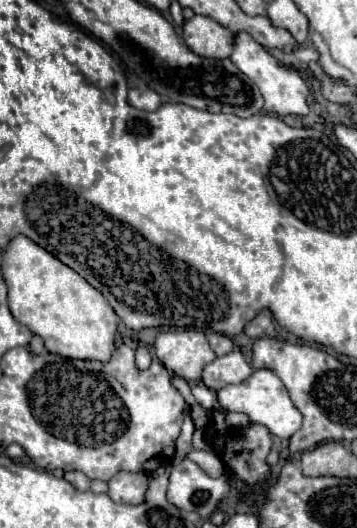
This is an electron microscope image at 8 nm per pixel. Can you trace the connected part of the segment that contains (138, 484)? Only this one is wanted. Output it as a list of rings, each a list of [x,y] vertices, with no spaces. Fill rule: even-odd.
[[[117,472],[109,480],[109,496],[115,502],[125,504],[141,504],[143,494],[147,490],[147,476],[143,472]]]

